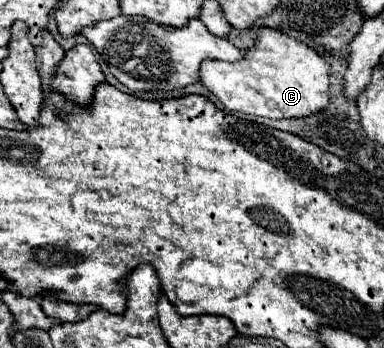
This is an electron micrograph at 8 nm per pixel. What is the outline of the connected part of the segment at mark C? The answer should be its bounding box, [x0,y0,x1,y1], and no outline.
[201,29,329,119]

